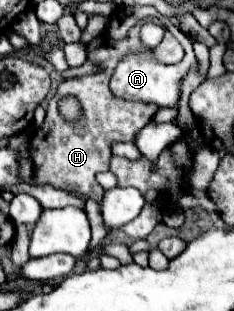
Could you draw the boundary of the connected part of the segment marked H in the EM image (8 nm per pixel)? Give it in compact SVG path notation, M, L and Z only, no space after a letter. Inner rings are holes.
M138 22L126 38L122 40L112 40L110 36L98 36L94 38L88 46L92 46L92 60L104 66L104 72L94 74L94 76L80 76L80 78L70 78L64 80L58 90L56 96L50 100L48 110L46 110L46 120L44 124L38 128L38 132L32 136L30 144L32 144L32 162L34 162L34 180L36 184L52 184L56 188L74 192L80 198L94 198L94 200L102 200L102 186L96 182L96 174L98 172L106 172L110 166L110 158L112 158L112 144L114 142L132 142L134 134L148 124L154 114L158 112L156 104L144 104L144 102L128 102L122 98L116 98L110 88L110 76L114 66L118 64L118 58L122 58L124 54L130 52L138 52L140 50L140 38L138 38L138 30L140 30L142 22ZM62 98L76 98L80 102L80 110L82 116L76 122L66 120L60 110L58 110L58 102Z

